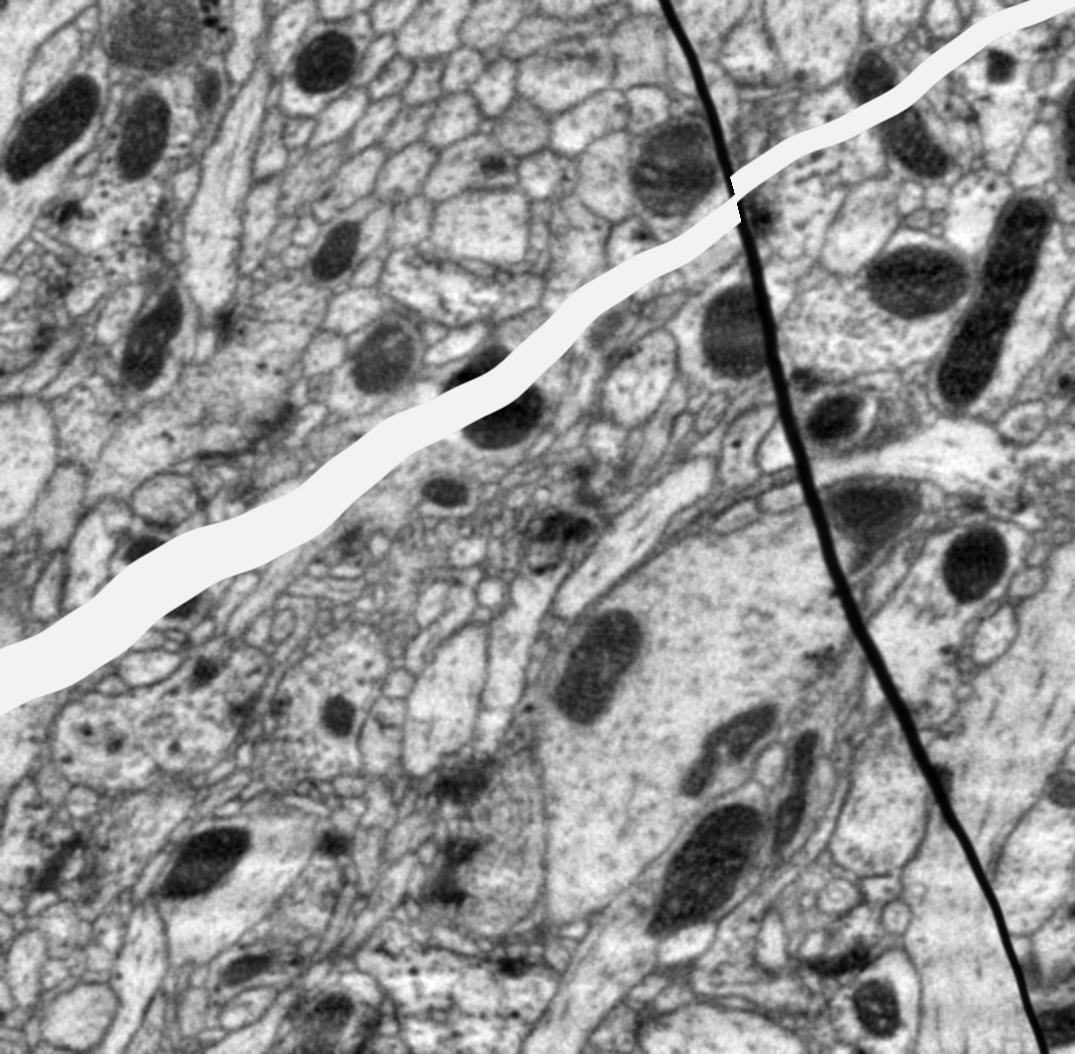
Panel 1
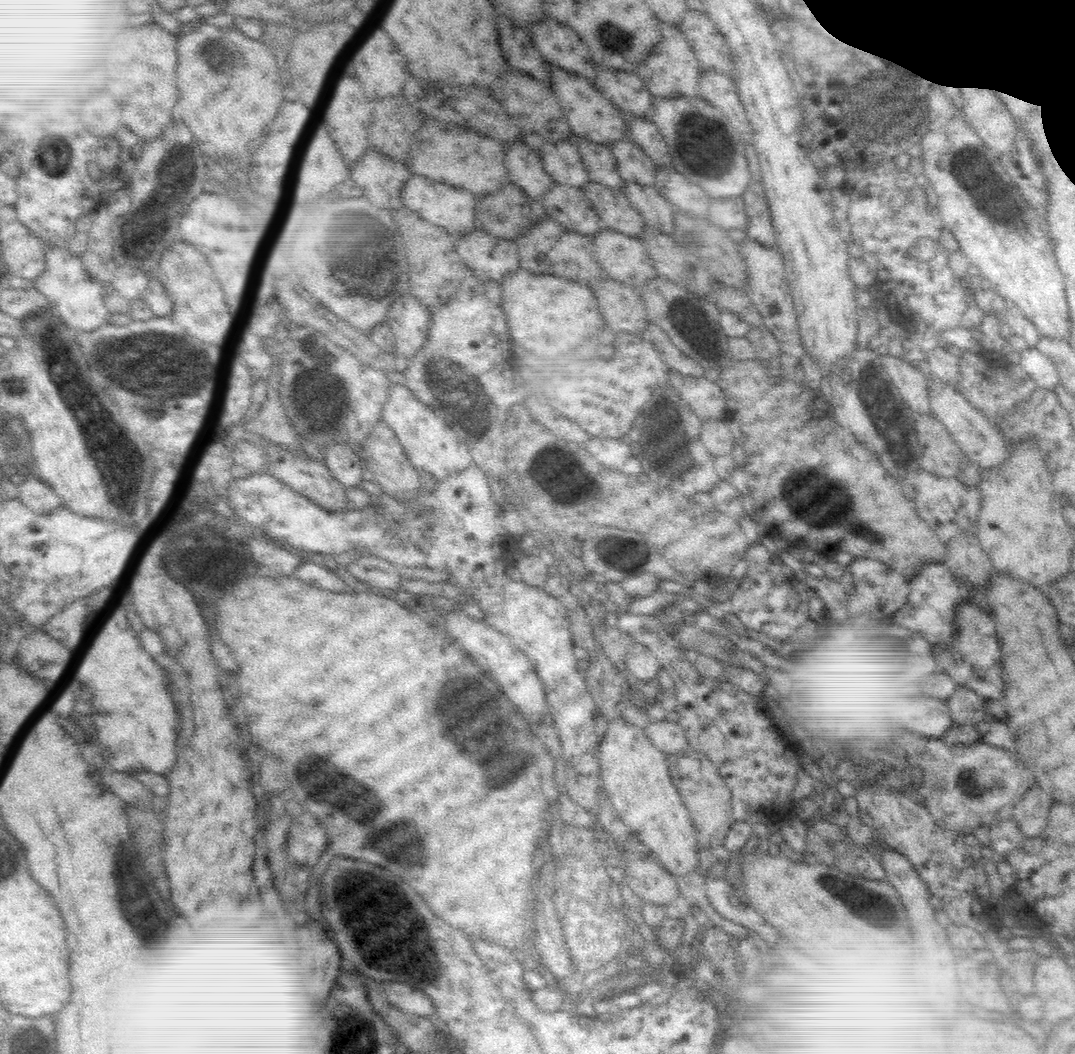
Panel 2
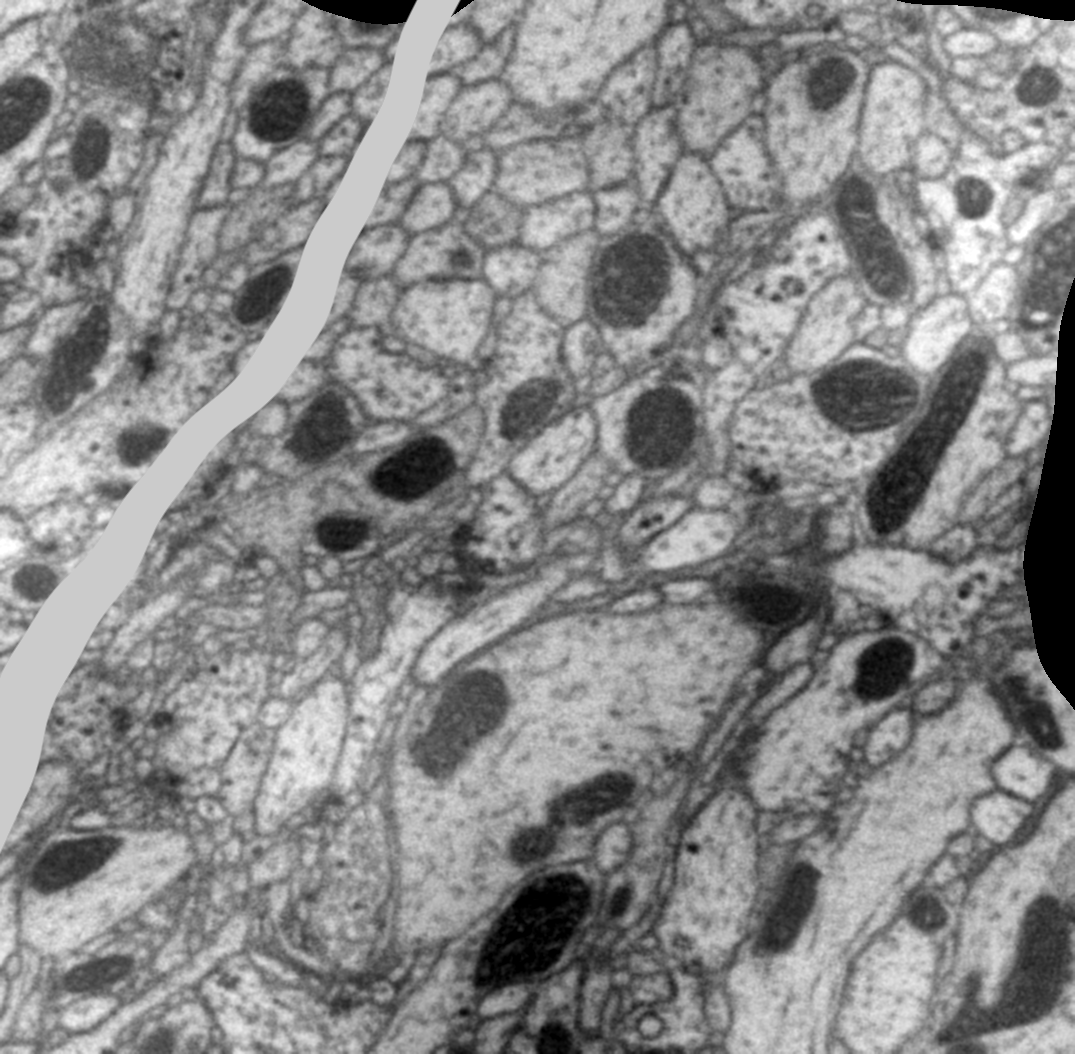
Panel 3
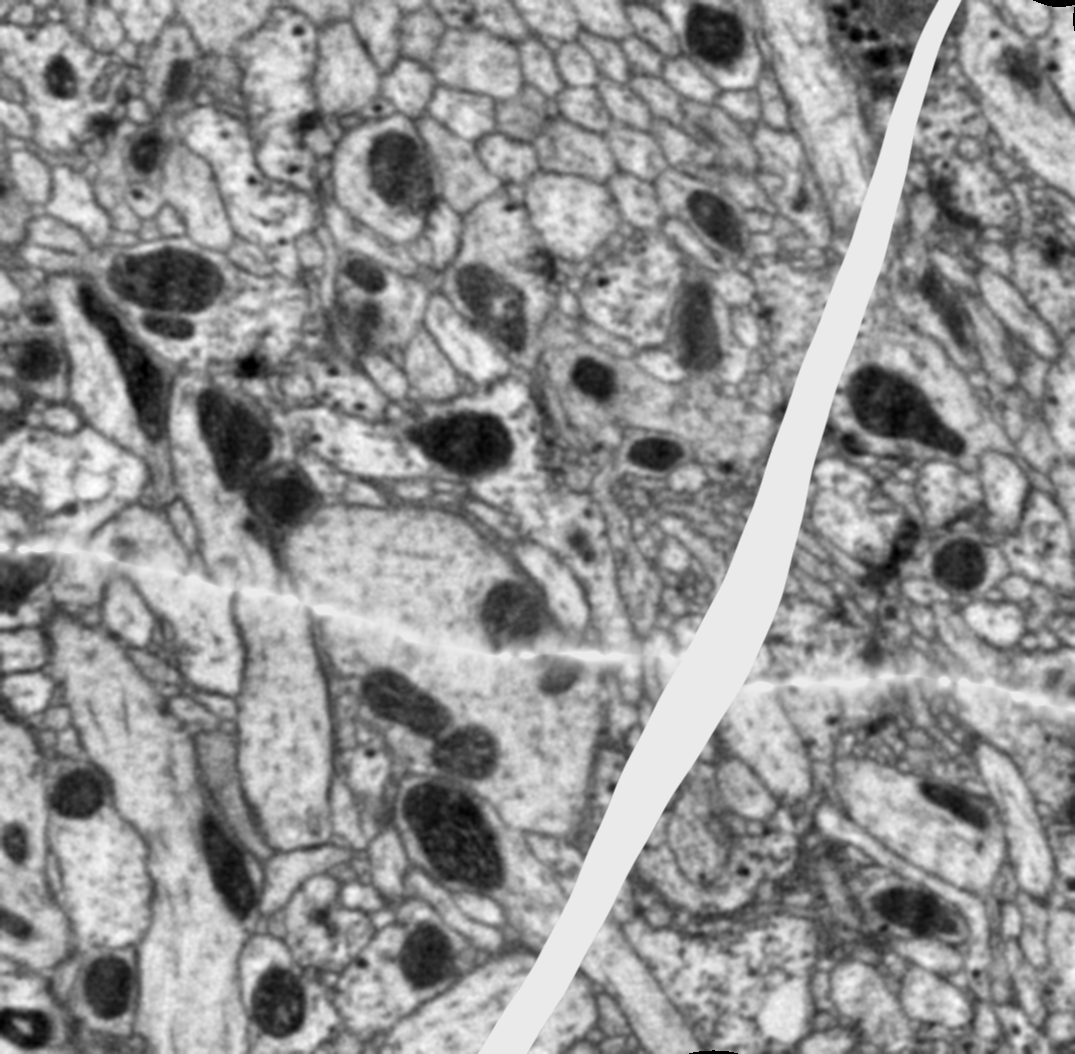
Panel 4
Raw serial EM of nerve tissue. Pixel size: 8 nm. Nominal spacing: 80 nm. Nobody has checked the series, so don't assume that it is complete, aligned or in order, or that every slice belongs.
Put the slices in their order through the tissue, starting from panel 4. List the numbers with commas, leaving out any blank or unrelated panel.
4, 2, 3, 1

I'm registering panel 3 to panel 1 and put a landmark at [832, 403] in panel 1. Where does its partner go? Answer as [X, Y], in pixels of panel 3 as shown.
[771, 506]

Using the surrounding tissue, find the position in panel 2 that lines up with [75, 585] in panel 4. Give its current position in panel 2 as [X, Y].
[30, 659]

